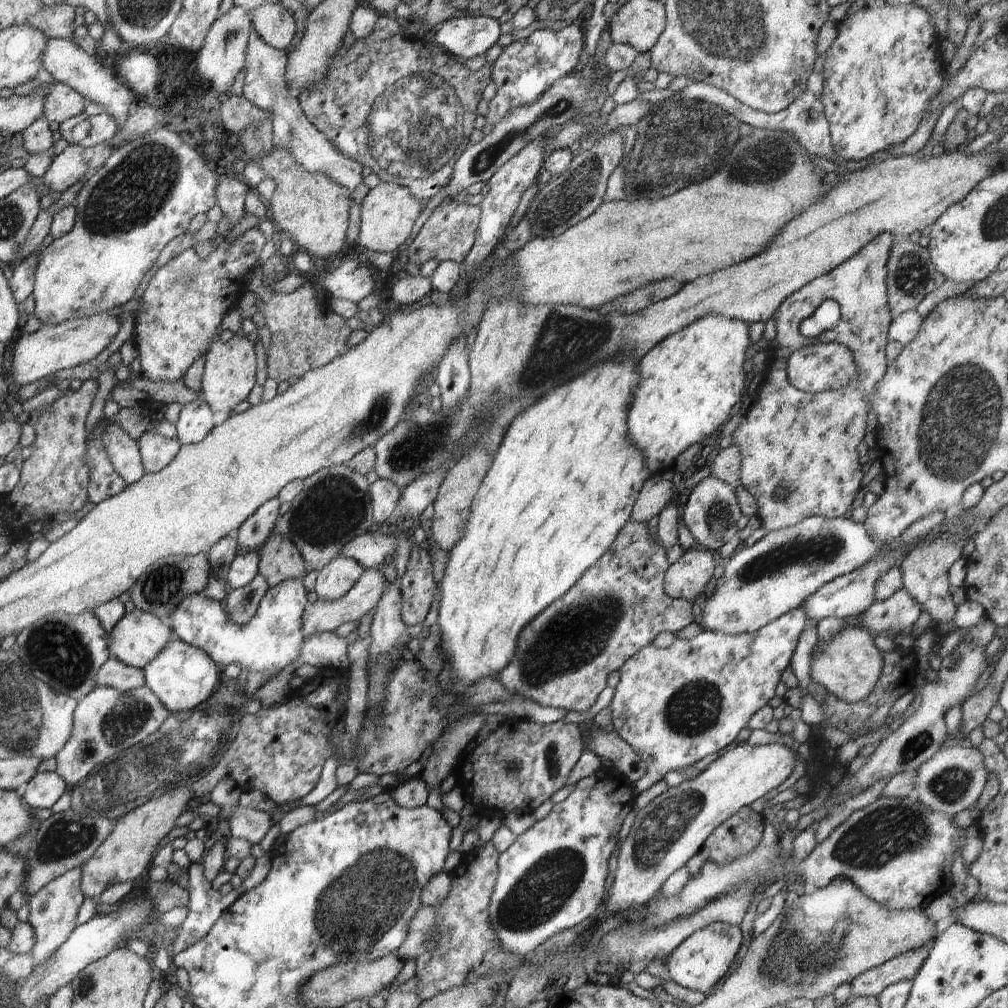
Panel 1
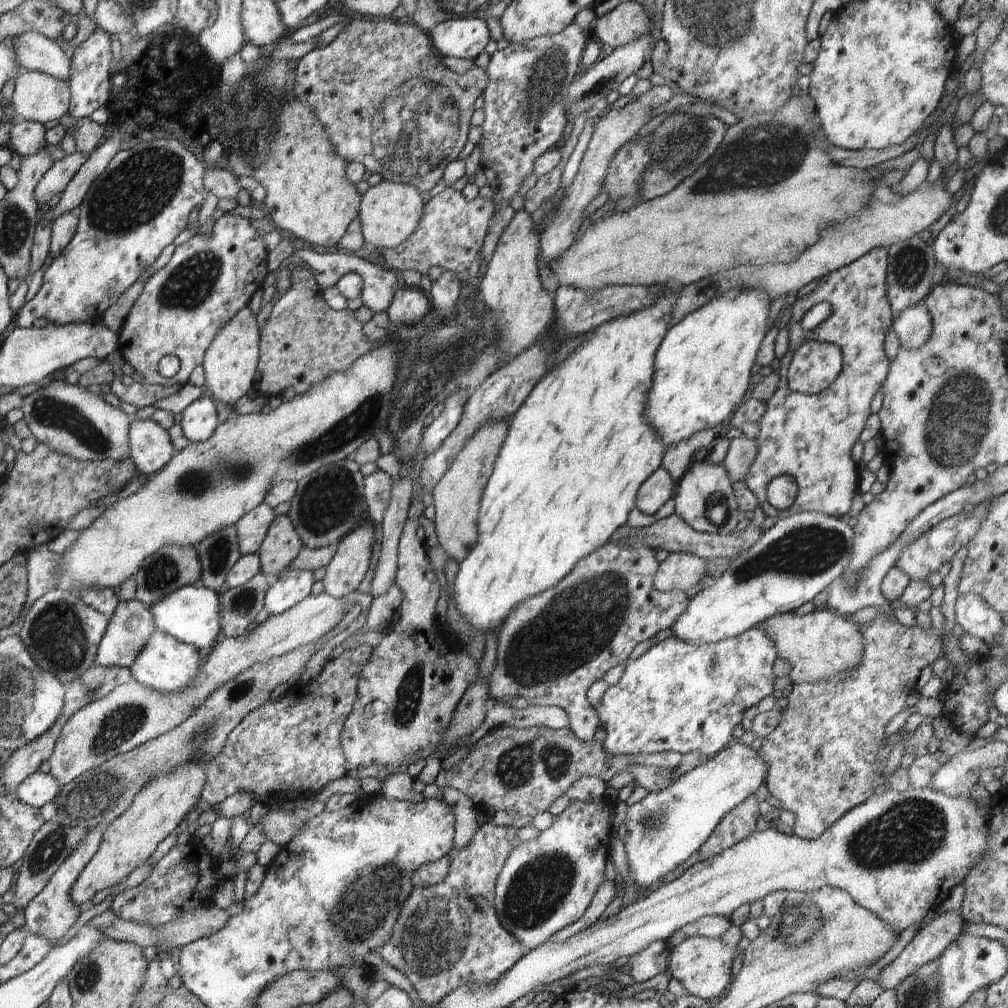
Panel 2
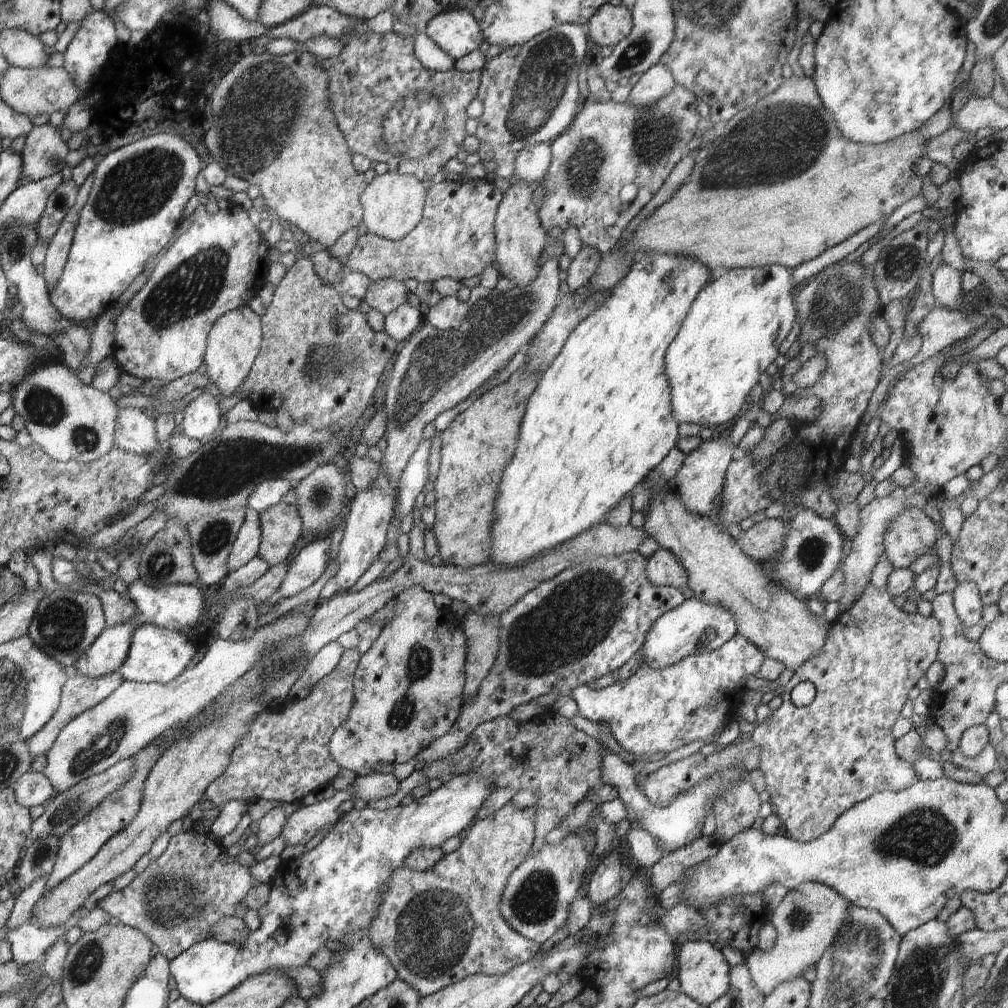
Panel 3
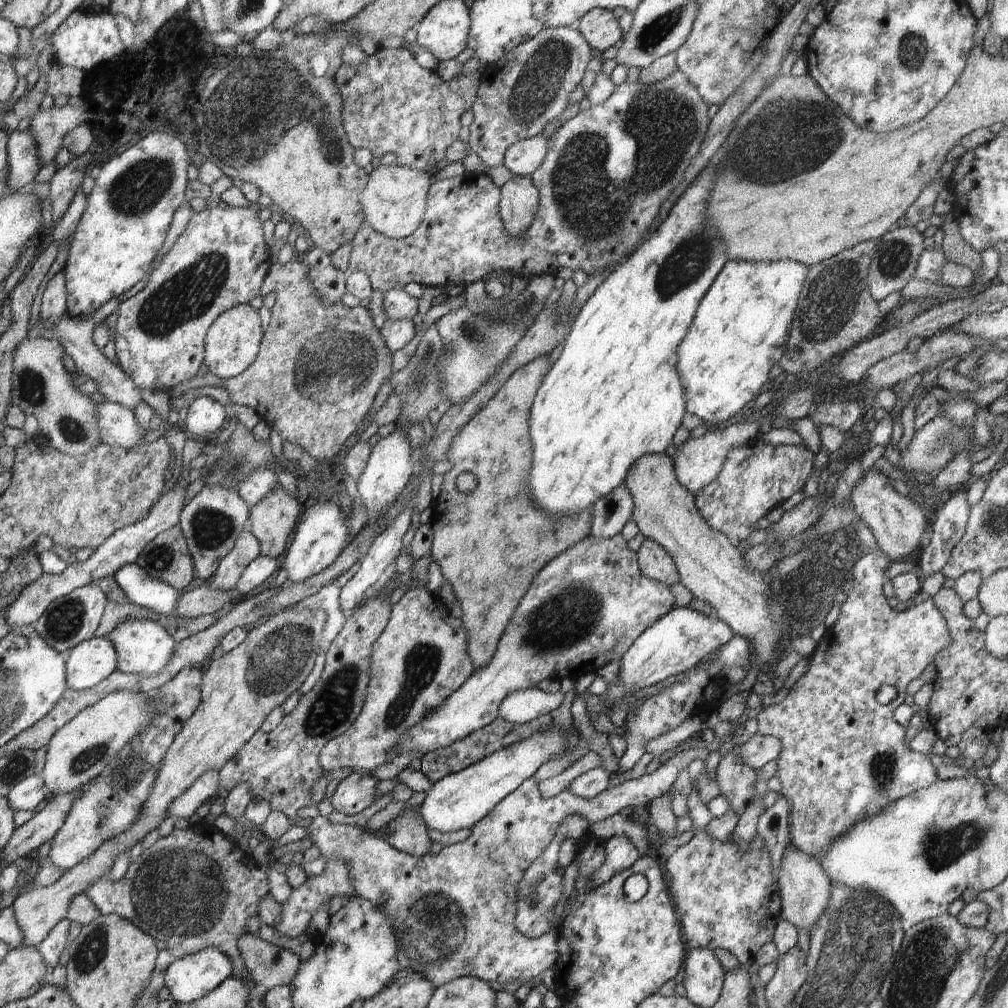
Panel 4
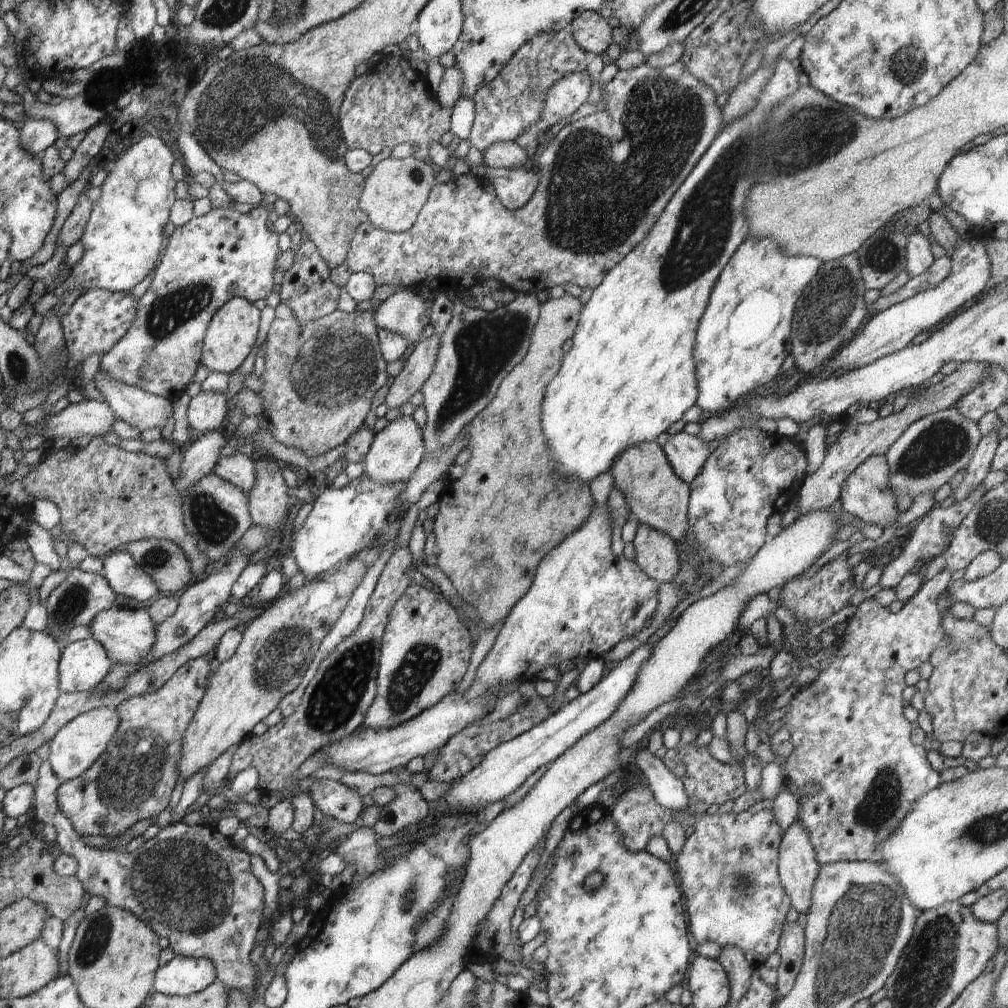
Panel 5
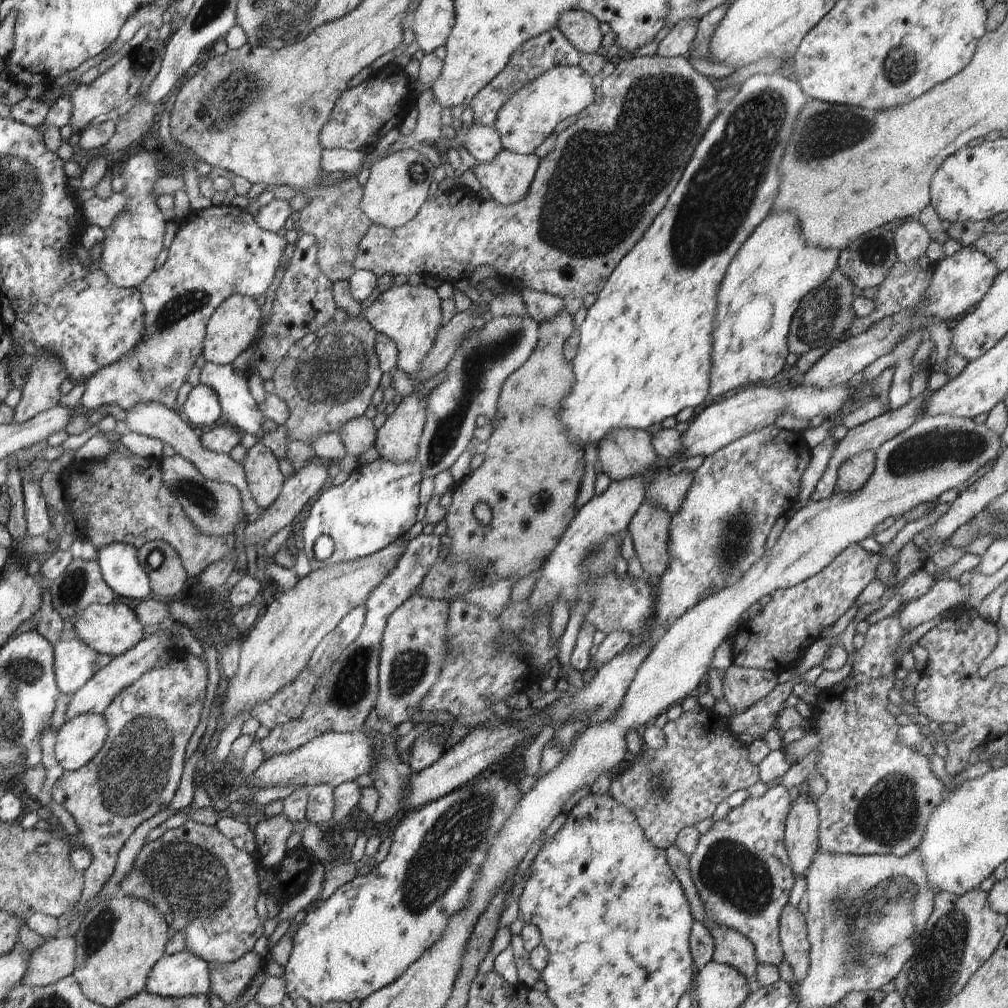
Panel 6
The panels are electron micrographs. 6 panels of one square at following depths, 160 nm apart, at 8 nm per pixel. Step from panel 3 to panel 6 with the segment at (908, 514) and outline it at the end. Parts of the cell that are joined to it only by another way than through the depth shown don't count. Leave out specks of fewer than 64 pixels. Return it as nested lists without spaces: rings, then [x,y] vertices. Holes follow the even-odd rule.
[[[864,451],[847,458],[838,469],[837,486],[844,493],[861,489],[871,477],[874,465],[874,451]]]

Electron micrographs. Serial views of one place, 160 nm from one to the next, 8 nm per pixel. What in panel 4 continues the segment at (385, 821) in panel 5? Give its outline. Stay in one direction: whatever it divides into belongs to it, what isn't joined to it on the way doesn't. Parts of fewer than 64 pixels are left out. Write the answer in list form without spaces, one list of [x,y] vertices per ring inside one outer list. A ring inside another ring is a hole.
[[[418,806],[408,809],[387,824],[385,838],[395,849],[421,857],[428,854],[432,841],[427,834],[427,826],[419,816]]]

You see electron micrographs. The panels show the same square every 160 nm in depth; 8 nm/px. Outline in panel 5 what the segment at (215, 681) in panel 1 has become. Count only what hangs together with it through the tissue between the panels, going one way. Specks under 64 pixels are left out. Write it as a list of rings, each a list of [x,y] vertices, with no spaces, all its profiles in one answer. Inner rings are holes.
[[[114,604],[98,613],[89,624],[92,639],[99,642],[107,657],[117,663],[135,663],[149,655],[156,632],[156,624],[144,607],[138,609],[123,608]]]

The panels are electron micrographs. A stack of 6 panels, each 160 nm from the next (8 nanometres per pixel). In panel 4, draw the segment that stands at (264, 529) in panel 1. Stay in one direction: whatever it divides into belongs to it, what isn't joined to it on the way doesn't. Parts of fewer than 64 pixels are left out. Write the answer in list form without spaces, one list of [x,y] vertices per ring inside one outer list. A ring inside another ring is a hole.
[[[248,521],[233,549],[220,561],[216,572],[207,582],[210,587],[219,591],[235,592],[238,579],[246,570],[246,566],[261,555],[260,543],[250,528],[251,522]]]

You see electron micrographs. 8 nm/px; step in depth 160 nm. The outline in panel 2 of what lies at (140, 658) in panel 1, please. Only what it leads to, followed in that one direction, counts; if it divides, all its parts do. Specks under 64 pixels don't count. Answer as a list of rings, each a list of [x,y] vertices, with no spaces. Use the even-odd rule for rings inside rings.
[[[119,596],[118,598],[118,604],[109,617],[106,632],[98,645],[95,658],[95,664],[98,666],[129,668],[156,630],[150,611],[138,599],[124,600]]]

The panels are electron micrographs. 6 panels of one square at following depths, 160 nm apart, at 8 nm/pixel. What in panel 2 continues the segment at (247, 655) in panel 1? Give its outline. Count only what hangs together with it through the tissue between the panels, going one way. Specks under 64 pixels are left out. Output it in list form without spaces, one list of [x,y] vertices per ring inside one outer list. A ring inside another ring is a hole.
[[[292,569],[282,574],[265,594],[265,608],[268,609],[269,616],[292,608],[310,595],[315,582],[313,572],[307,569]],[[201,581],[177,588],[169,595],[149,604],[147,609],[153,618],[156,629],[195,646],[198,650],[212,650],[213,646],[222,638],[219,625],[219,603],[216,592],[203,587]]]

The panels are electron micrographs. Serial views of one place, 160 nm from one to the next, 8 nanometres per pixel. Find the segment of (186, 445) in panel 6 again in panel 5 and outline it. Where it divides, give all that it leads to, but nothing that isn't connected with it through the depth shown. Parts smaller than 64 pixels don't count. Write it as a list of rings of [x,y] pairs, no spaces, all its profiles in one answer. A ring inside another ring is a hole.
[[[100,370],[94,378],[96,387],[104,395],[105,401],[111,409],[124,422],[138,428],[140,432],[148,429],[162,430],[166,426],[167,420],[172,418],[172,401],[167,398],[146,392],[138,387],[115,381],[109,375],[104,375]],[[239,452],[229,457],[221,457],[212,473],[232,483],[246,494],[249,493],[256,480],[254,462]]]

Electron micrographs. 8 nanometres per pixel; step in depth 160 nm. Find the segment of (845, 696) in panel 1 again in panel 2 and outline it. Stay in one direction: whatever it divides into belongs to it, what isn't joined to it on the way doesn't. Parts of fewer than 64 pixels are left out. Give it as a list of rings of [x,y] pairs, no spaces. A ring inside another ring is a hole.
[[[816,609],[802,616],[793,612],[775,614],[752,628],[761,628],[769,635],[778,658],[784,658],[791,666],[787,680],[798,684],[828,680],[848,669],[858,668],[863,653],[863,636],[859,626],[830,609]]]

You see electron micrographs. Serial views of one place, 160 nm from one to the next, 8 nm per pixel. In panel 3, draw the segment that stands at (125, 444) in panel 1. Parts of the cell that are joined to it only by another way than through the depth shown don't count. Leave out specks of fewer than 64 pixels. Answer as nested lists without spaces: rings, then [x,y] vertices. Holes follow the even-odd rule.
[[[42,361],[13,385],[11,404],[25,422],[34,443],[57,461],[86,463],[115,447],[118,407],[108,393],[84,384],[69,367]]]

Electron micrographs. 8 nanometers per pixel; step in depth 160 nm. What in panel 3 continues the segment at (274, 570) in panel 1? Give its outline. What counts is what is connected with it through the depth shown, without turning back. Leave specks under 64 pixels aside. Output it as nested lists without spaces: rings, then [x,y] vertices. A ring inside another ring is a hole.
[[[280,501],[259,513],[259,519],[261,541],[257,555],[269,566],[282,564],[304,529],[296,504]]]

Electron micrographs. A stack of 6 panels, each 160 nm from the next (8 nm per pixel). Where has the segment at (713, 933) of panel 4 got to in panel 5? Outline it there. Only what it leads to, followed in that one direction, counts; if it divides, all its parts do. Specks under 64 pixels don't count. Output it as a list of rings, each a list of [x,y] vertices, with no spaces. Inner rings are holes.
[[[643,747],[634,750],[631,761],[646,776],[646,782],[658,804],[674,812],[688,810],[688,797],[682,781],[662,762],[661,755]],[[764,799],[741,813],[708,813],[692,823],[694,833],[686,839],[682,852],[675,858],[676,870],[682,882],[682,896],[688,906],[690,934],[698,945],[717,942],[721,947],[737,946],[746,960],[756,970],[766,959],[777,952],[779,938],[785,926],[785,918],[791,907],[791,898],[786,894],[777,867],[782,827],[773,813],[773,801]]]

